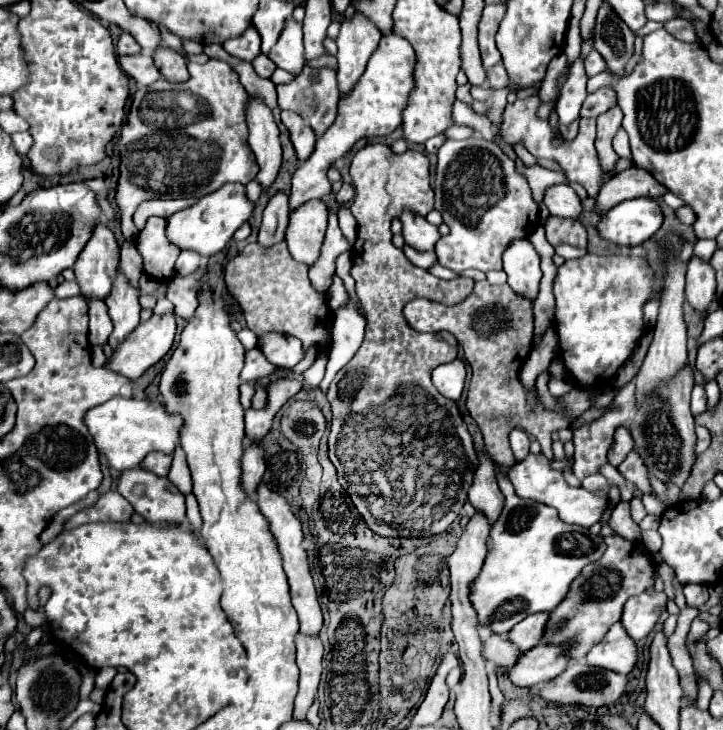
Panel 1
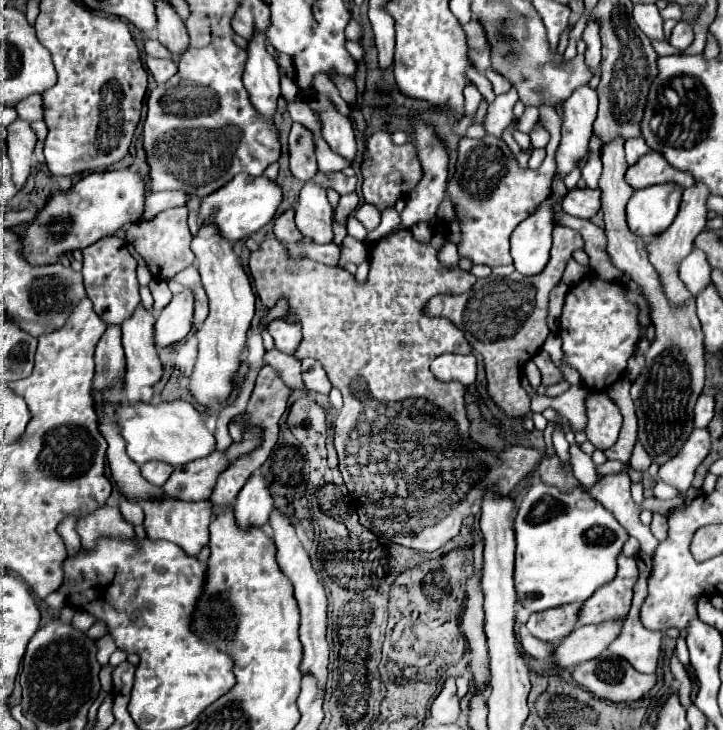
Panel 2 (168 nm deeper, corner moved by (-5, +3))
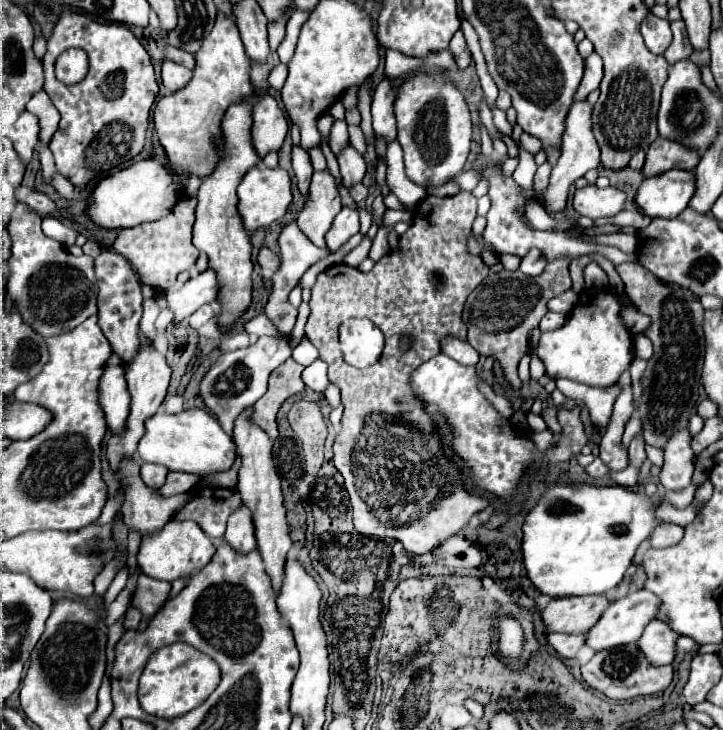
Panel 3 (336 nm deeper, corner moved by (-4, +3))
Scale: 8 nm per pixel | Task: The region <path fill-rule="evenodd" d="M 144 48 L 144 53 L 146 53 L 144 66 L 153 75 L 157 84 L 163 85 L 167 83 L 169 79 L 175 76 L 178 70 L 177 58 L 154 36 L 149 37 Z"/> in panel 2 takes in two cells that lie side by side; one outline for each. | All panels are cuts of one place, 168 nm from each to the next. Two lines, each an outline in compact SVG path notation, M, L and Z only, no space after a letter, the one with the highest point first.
M154 36L149 37L149 39L145 43L144 48L144 53L146 53L146 56L176 59L176 57L173 56L172 53L169 52L169 50L167 50L167 47L164 47Z
M146 56L144 66L146 66L148 72L153 75L155 82L159 85L163 85L175 76L178 70L178 60L177 58L165 59Z

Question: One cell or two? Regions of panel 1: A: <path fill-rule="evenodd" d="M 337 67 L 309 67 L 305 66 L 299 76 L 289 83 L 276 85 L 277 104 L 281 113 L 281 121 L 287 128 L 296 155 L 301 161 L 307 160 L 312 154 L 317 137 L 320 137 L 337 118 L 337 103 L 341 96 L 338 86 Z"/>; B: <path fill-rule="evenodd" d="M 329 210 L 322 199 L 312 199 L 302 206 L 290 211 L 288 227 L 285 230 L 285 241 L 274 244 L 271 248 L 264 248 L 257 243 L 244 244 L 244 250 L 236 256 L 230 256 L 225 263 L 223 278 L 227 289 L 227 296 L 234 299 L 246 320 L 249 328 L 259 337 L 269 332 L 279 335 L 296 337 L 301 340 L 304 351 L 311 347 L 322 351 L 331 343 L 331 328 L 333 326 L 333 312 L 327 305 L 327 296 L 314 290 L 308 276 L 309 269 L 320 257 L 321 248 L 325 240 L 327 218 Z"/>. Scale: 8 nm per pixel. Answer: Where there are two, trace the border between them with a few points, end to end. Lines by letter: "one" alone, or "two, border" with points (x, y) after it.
A: two, border (282, 111), (286, 109), (297, 113), (313, 130), (316, 137)
B: two, border (285, 241), (289, 254), (296, 261), (305, 264), (309, 268)

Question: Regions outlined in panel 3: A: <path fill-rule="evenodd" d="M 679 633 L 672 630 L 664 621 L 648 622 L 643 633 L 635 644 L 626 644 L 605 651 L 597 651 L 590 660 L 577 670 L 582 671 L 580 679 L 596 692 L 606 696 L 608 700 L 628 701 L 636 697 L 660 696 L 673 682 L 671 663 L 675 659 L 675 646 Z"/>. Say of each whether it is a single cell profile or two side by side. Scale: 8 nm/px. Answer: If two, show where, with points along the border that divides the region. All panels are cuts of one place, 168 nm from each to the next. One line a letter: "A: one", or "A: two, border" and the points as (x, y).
A: two, border (635, 643), (635, 647), (652, 666), (670, 665)

